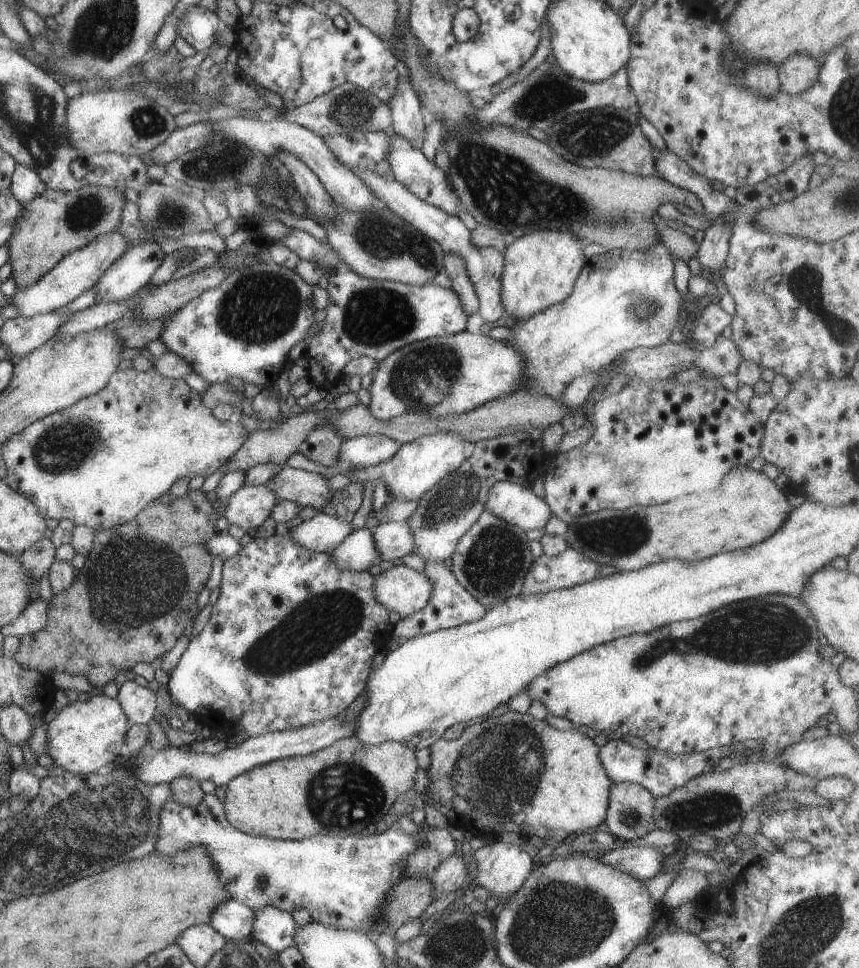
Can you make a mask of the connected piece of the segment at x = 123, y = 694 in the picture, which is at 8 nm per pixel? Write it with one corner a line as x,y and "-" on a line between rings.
133,681
123,682
115,698
132,725
146,725
155,714
155,693

